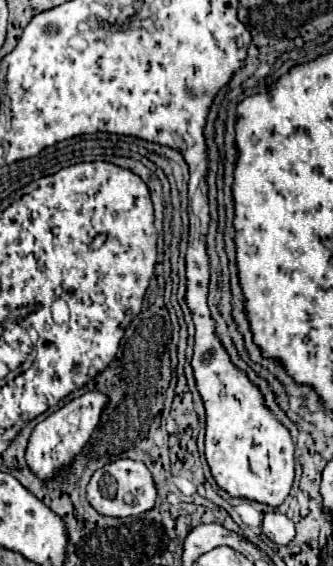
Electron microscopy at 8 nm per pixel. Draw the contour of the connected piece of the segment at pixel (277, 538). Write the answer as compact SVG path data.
M268 512L264 516L264 534L278 546L288 546L294 540L294 524L288 516L280 512Z

